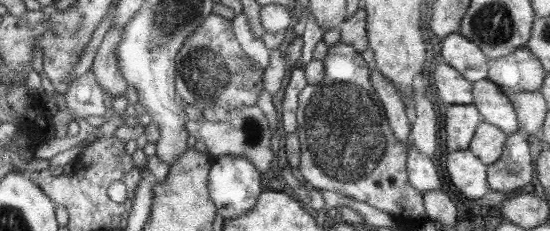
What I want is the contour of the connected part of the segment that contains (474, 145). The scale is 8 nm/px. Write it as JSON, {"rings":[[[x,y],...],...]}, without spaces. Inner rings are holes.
{"rings":[[[482,122],[478,126],[474,140],[471,141],[470,150],[478,155],[482,162],[491,166],[502,158],[508,136],[497,126]]]}

